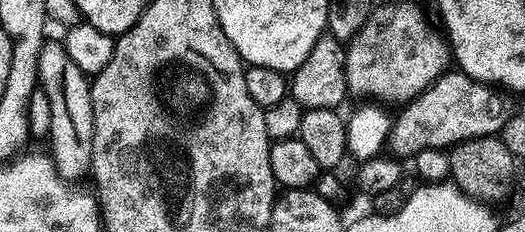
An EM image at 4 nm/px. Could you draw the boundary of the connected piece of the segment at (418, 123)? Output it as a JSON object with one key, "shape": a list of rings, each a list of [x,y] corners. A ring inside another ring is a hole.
{"shape":[[[463,72],[442,75],[437,82],[430,84],[428,90],[423,90],[407,103],[400,115],[395,115],[392,131],[388,134],[387,149],[397,159],[412,160],[426,148],[448,150],[471,138],[499,135],[504,129],[506,109],[503,100],[495,93],[499,94],[489,83],[479,82]]]}

